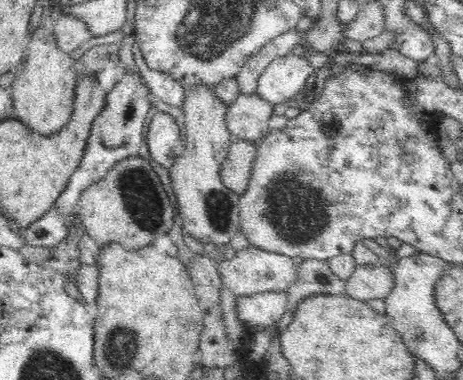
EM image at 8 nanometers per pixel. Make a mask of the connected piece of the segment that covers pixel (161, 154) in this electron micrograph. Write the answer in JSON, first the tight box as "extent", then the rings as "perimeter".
{"extent":[147,113,184,169],"perimeter":[[[155,113],[147,134],[151,162],[156,162],[167,169],[181,156],[184,145],[181,140],[181,124],[170,114]]]}

